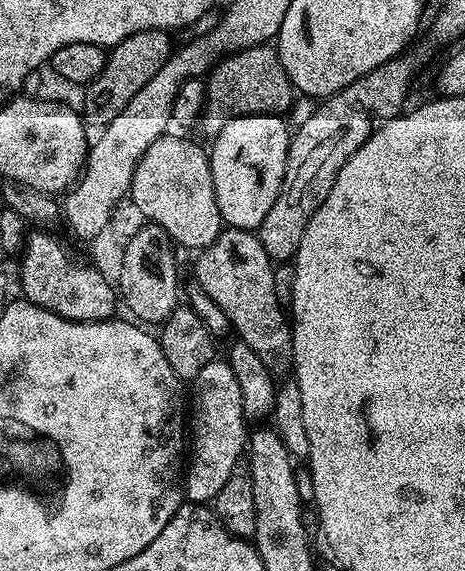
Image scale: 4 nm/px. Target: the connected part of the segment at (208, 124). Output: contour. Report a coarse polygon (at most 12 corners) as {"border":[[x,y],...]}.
{"border":[[272,45],[236,50],[207,75],[199,122],[284,115],[293,102]]}

